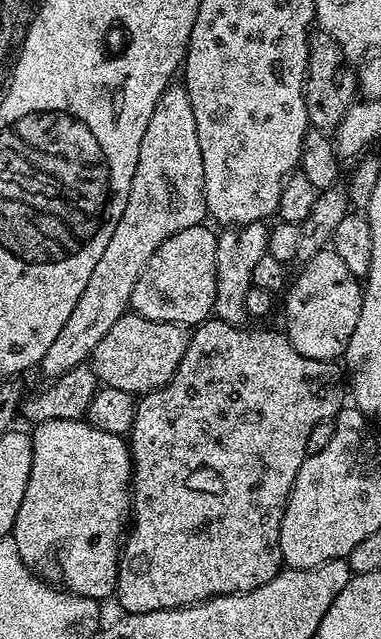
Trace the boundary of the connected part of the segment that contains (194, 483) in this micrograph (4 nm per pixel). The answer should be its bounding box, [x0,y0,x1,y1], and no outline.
[115,316,347,614]

